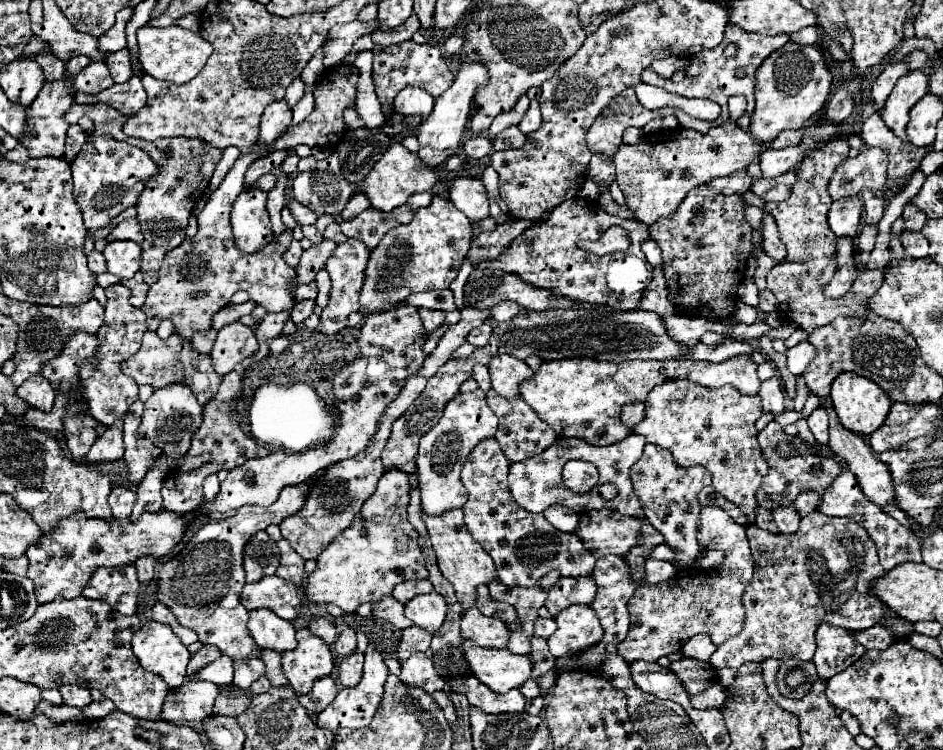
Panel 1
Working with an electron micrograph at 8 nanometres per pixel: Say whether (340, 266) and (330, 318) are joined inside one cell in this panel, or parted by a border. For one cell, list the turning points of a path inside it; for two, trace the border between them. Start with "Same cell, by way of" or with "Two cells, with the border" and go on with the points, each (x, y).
Same cell, by way of (336, 292)

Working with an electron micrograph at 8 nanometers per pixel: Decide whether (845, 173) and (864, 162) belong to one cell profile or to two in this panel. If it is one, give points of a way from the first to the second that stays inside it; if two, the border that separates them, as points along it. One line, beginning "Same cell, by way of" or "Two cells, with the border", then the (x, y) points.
Same cell, by way of (854, 170)

